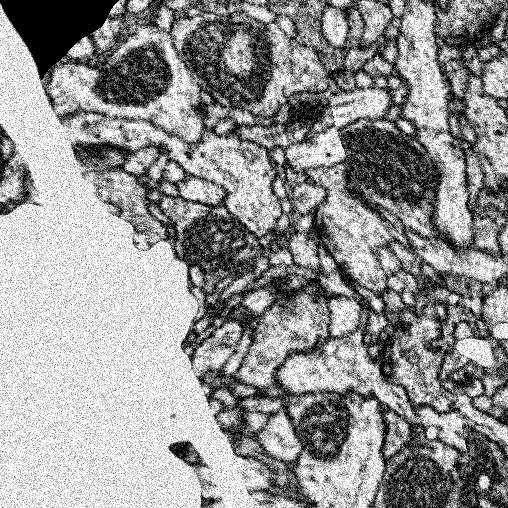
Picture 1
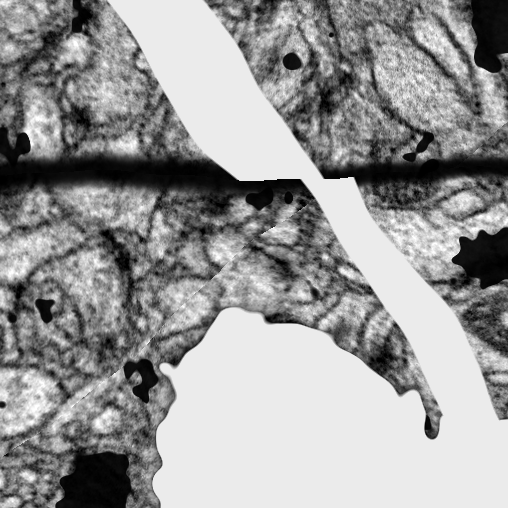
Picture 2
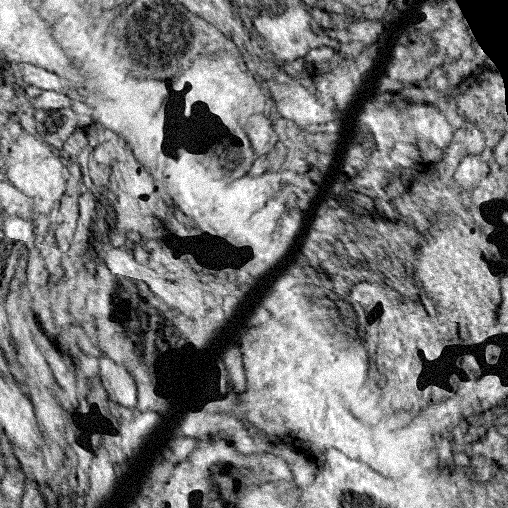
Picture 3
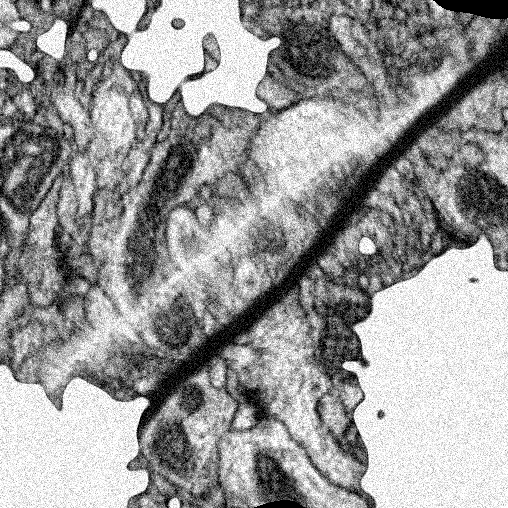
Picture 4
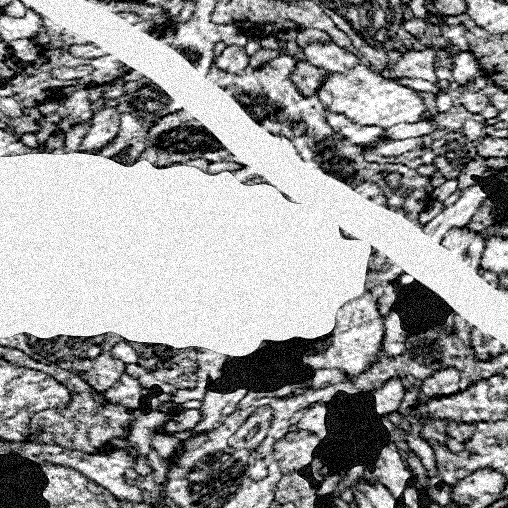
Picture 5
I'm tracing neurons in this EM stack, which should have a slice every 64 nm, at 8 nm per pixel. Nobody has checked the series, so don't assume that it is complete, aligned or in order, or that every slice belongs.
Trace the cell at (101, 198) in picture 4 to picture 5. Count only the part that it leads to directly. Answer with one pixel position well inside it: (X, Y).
(310, 80)

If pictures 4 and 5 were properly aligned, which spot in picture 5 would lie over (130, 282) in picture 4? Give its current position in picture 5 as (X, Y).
(256, 91)

